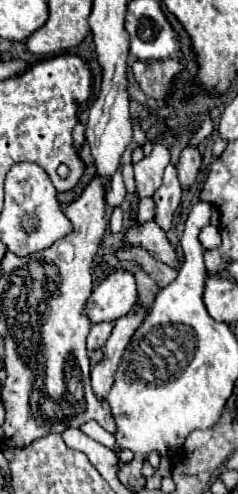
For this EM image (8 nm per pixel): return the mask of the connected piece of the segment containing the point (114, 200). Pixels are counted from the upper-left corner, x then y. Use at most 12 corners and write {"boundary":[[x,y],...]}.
{"boundary":[[120,168],[106,194],[108,208],[120,206],[126,188]]}

